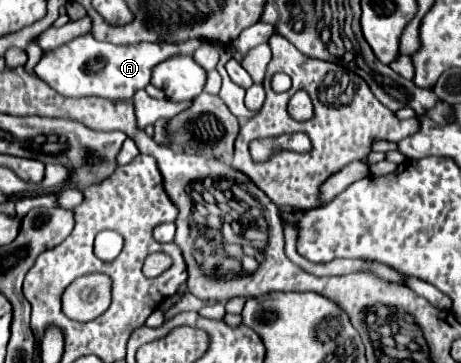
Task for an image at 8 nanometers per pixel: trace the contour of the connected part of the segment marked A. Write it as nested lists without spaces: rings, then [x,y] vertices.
[[[92,33],[80,35],[72,41],[68,41],[62,47],[56,47],[52,51],[46,51],[38,65],[34,67],[34,73],[44,79],[52,89],[66,97],[86,97],[86,95],[98,95],[108,99],[130,99],[138,89],[144,89],[150,83],[152,67],[160,61],[178,55],[178,53],[194,53],[203,42],[198,39],[190,39],[186,43],[170,45],[170,43],[138,43],[138,45],[112,45],[94,39]]]

